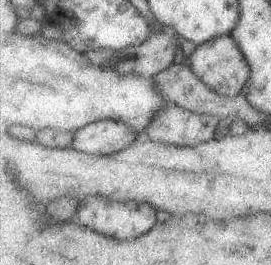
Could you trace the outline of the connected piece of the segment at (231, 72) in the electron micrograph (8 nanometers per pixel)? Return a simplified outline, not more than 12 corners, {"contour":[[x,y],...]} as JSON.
{"contour":[[233,34],[198,45],[192,68],[223,96],[242,94],[252,65]]}

